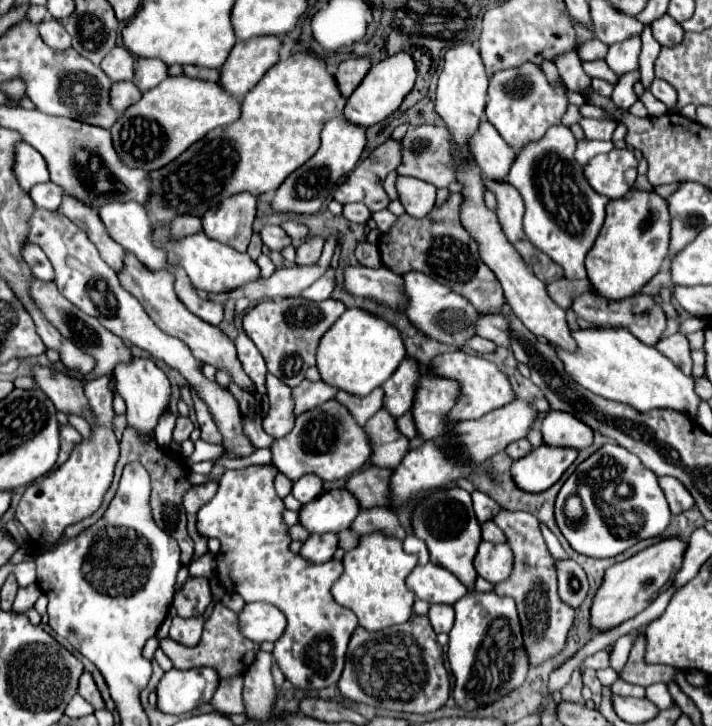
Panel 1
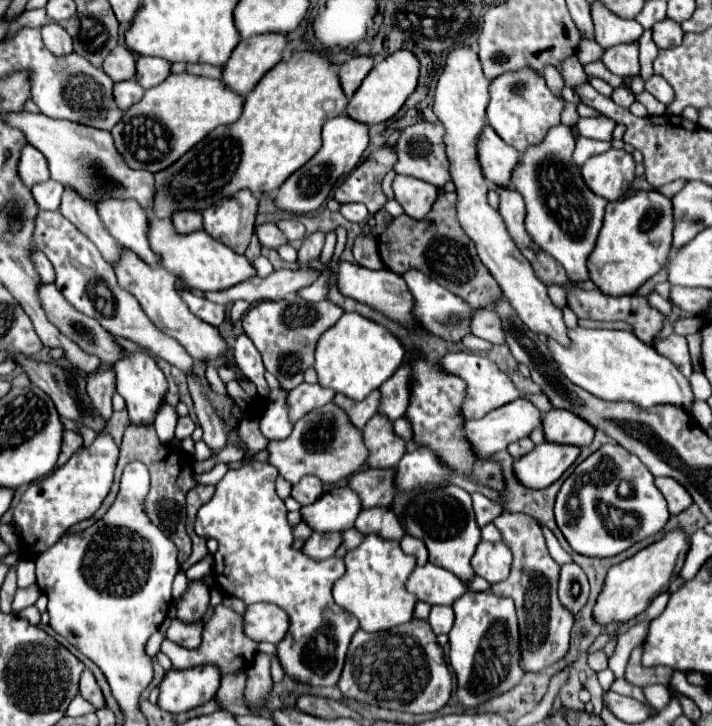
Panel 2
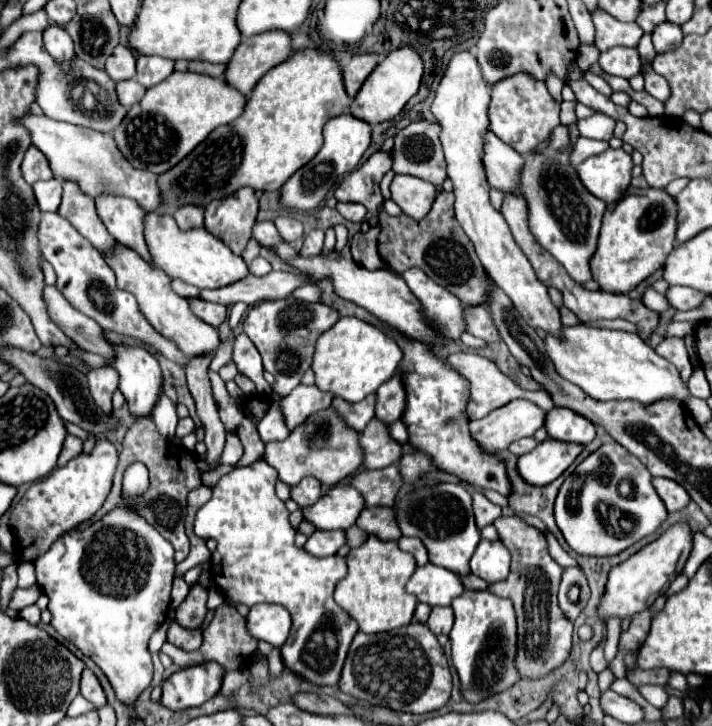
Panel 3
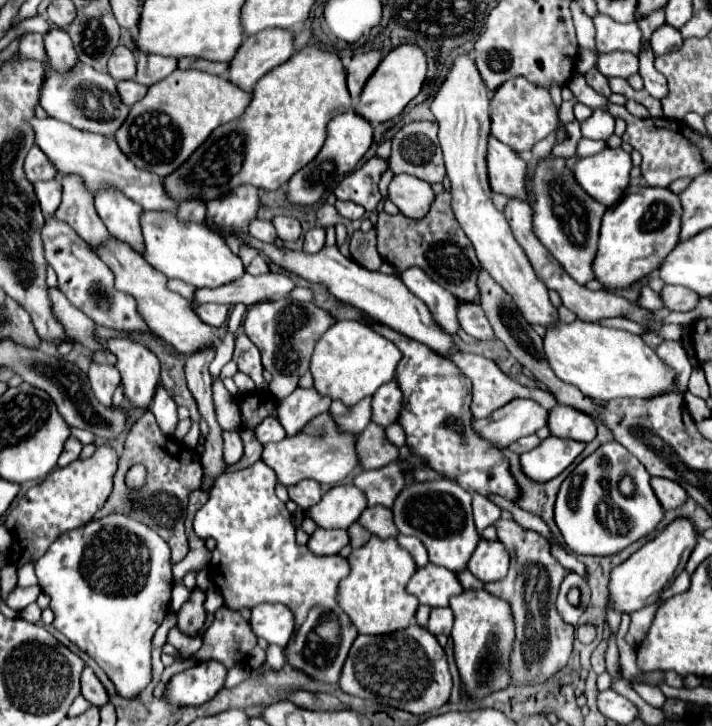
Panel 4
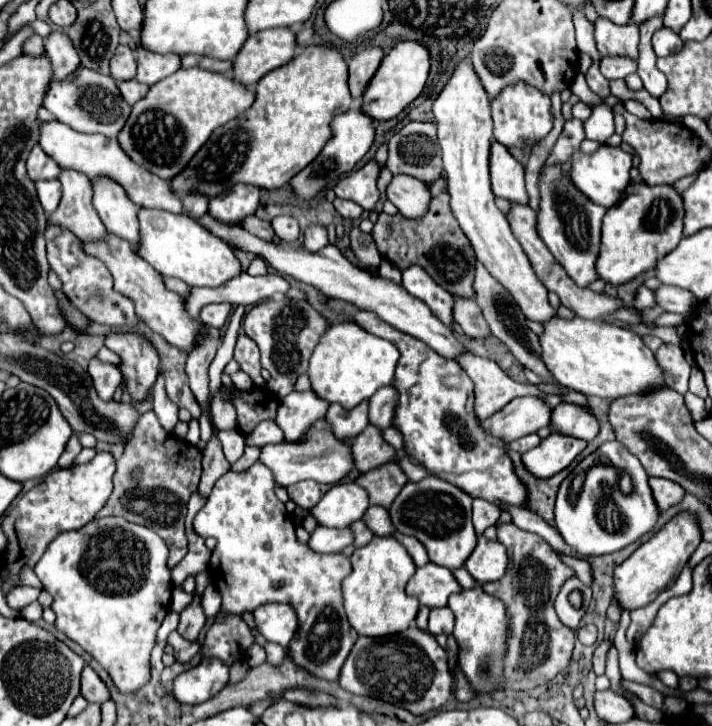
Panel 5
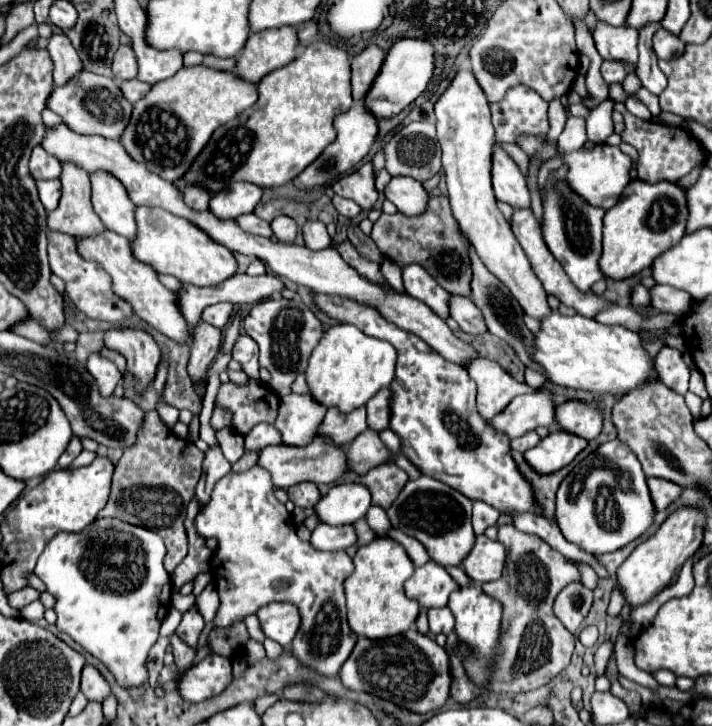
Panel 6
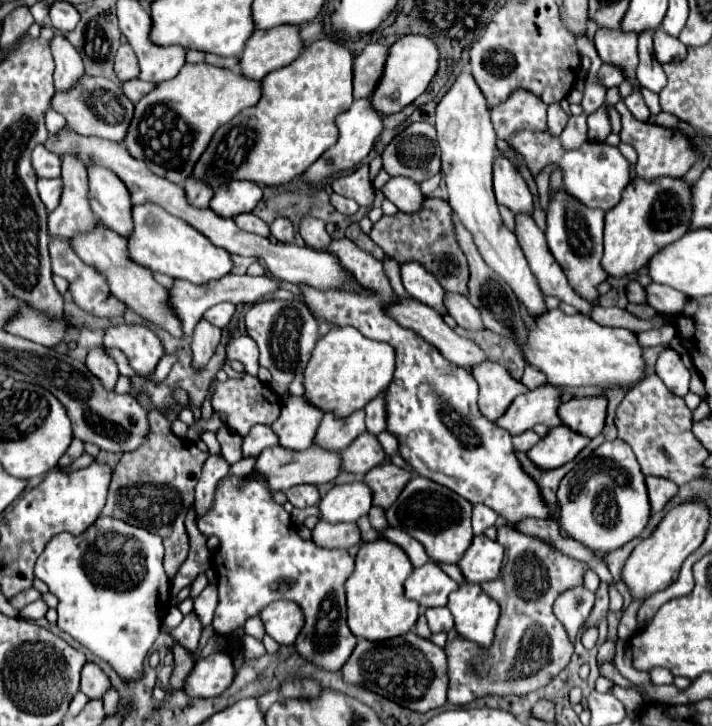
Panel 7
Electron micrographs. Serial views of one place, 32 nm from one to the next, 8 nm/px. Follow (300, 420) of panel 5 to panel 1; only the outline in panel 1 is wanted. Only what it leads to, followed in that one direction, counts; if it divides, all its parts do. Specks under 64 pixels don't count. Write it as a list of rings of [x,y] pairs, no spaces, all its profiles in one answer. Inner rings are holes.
[[[302,380],[296,388],[294,388],[294,402],[296,402],[296,414],[302,414],[330,398],[334,398],[338,392],[338,388],[326,384],[324,380],[318,382],[310,382],[310,380]]]

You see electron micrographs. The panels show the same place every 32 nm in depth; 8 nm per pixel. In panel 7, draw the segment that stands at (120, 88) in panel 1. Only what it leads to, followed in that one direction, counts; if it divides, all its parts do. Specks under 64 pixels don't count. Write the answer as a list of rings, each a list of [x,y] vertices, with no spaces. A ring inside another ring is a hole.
[[[138,78],[128,80],[128,82],[122,82],[122,92],[124,92],[124,96],[126,96],[130,102],[134,102],[134,104],[136,104],[142,96],[146,96],[152,88],[154,88],[154,84],[142,82],[142,80],[138,80]]]

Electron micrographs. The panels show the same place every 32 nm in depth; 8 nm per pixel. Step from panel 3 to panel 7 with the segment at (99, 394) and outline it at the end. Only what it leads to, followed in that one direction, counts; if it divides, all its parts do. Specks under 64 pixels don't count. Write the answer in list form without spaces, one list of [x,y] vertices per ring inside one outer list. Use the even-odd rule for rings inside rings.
[[[94,348],[90,350],[88,358],[86,358],[86,368],[100,380],[102,388],[106,392],[112,392],[116,382],[118,382],[118,368],[116,368],[116,362],[106,354],[104,348]]]

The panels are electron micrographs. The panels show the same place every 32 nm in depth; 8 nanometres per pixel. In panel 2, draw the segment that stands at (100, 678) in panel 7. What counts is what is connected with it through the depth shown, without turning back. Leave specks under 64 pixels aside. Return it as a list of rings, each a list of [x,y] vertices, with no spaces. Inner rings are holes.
[[[90,670],[82,672],[82,678],[80,678],[80,696],[84,700],[88,700],[90,704],[94,704],[94,708],[104,708],[104,696],[102,696],[100,686],[96,684],[96,680],[94,680]]]

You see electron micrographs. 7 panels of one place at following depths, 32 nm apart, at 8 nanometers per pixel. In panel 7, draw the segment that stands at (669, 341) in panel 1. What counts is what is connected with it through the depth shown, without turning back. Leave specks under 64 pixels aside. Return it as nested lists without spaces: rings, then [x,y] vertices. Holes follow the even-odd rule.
[[[664,348],[664,352],[660,352],[658,362],[656,362],[656,374],[662,378],[662,382],[672,392],[676,392],[678,396],[686,396],[688,382],[690,382],[690,372],[682,364],[680,354],[676,350]]]

